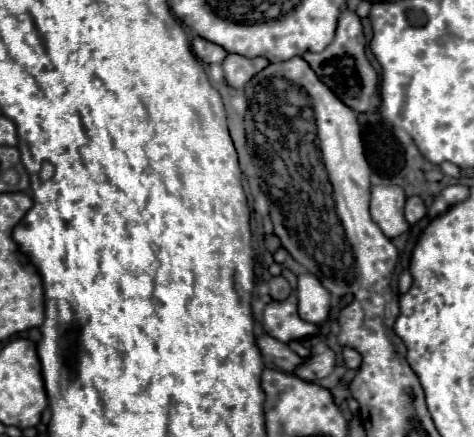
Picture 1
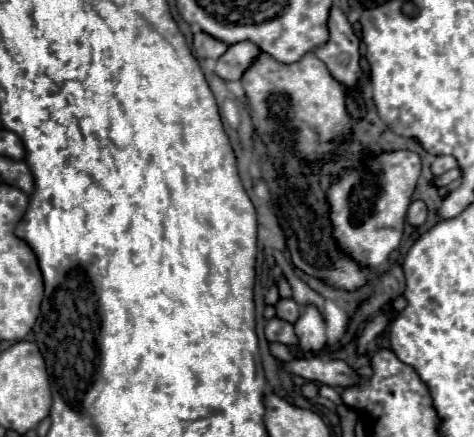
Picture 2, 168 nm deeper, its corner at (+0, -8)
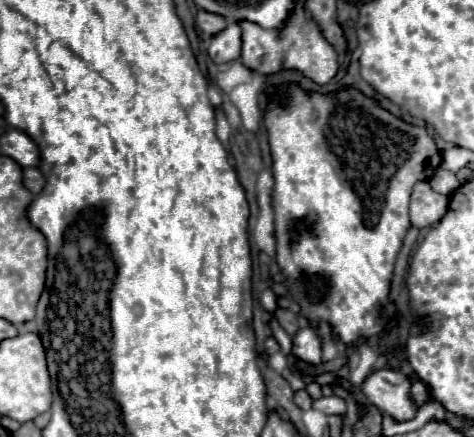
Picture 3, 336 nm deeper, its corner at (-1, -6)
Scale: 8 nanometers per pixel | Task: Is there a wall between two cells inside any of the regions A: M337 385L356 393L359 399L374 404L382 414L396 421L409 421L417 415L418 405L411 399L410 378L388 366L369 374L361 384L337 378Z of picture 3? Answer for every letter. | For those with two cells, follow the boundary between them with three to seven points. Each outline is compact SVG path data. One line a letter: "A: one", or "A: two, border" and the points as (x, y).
A: one

